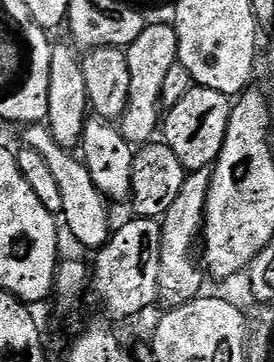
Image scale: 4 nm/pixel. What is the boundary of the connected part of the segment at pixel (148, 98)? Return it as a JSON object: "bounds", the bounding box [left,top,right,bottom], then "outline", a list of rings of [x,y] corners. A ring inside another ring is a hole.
{"bounds":[122,24,179,144],"outline":[[[148,24],[145,32],[137,36],[131,46],[126,47],[125,53],[129,60],[129,100],[127,101],[126,121],[136,122],[139,126],[122,127],[124,136],[132,144],[147,144],[156,137],[157,130],[151,125],[158,123],[161,118],[161,86],[165,84],[165,75],[179,57],[177,48],[177,32],[174,25],[155,26]]]}

